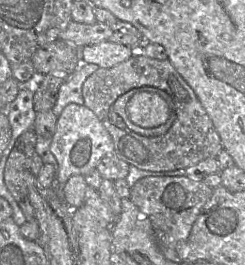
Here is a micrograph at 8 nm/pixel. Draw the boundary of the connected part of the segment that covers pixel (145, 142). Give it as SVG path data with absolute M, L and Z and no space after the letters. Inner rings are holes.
M137 51L132 57L111 68L99 67L98 70L92 73L83 83L82 96L84 99L84 106L96 114L111 135L114 144L114 154L129 165L141 170L173 171L178 169L187 169L188 167L196 165L205 159L216 158L218 153L223 149L220 136L214 128L212 120L205 108L202 106L190 85L178 73L168 59L153 59L144 55L142 52ZM143 86L151 86L161 89L173 102L173 104L168 103L168 105L173 108L173 114L170 115L173 115L175 120L164 135L147 137L133 132L113 109L113 104L119 96L131 89L141 88Z

